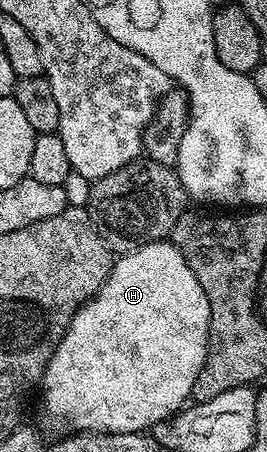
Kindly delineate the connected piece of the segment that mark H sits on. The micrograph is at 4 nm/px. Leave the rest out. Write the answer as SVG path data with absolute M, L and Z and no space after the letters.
M159 242L119 256L101 290L72 318L42 375L40 393L47 414L63 420L75 433L145 433L178 415L194 395L194 383L210 347L208 298L180 250L173 243Z

